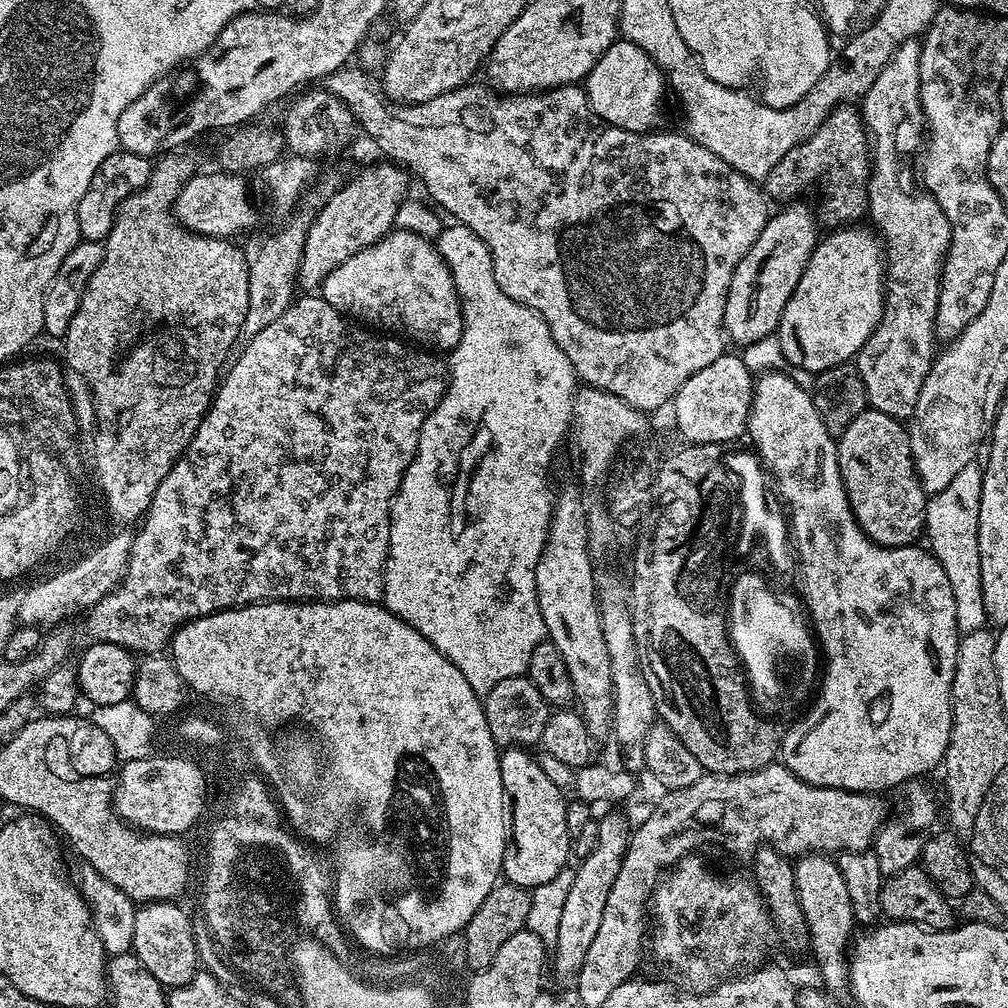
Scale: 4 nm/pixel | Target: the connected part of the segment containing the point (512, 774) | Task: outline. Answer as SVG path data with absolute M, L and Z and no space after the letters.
M505 748L500 754L500 773L506 797L506 816L510 823L506 828L506 843L502 858L502 876L509 884L533 890L543 883L550 882L560 871L569 867L572 837L566 830L566 796L550 777L538 766L535 755L522 748Z

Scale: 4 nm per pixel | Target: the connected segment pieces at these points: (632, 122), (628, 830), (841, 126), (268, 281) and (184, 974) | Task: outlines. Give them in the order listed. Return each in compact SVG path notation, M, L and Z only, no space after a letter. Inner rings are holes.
M623 38L617 39L605 50L586 77L588 101L595 112L606 122L635 132L657 127L656 119L664 104L664 88L666 92L666 77L650 54Z
M610 812L599 817L598 843L586 859L579 861L575 867L574 882L562 908L562 916L558 926L558 938L554 945L554 968L558 975L571 977L579 972L585 961L586 951L598 934L599 923L602 922L603 911L606 910L607 895L618 878L622 858L628 849L628 840L632 833L631 823L620 812Z
M851 103L841 104L827 116L794 150L790 150L768 175L766 192L773 201L792 202L819 182L824 187L824 197L818 204L818 216L836 230L841 226L852 226L865 219L868 210L868 173L870 171L870 141L864 127L864 117L856 112Z
M307 202L299 205L298 211L277 230L273 236L268 236L260 244L256 257L251 257L248 265L248 281L250 282L250 294L246 306L246 318L242 322L241 337L250 338L258 334L258 330L266 330L274 318L284 313L294 299L294 277L298 266L302 262L302 254L306 246L306 234L312 225L318 211L317 205ZM285 227L285 228L284 228Z
M144 902L136 909L134 918L134 942L132 951L158 978L165 989L181 988L194 979L196 965L196 936L192 933L192 920L176 902Z

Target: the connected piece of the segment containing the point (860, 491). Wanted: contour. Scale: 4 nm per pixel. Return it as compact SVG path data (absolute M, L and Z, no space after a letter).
M865 410L846 426L846 430L836 440L838 470L852 507L852 513L860 523L860 528L874 543L884 548L906 548L917 543L925 535L924 511L929 497L920 484L916 467L912 461L912 451L908 441L908 428L901 421L881 412Z

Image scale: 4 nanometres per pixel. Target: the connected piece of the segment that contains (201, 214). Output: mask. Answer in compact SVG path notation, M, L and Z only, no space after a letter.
M197 171L178 194L174 205L177 220L184 228L200 236L236 238L239 232L244 232L256 224L256 208L248 197L248 184L244 180L247 179L243 175L230 172Z

